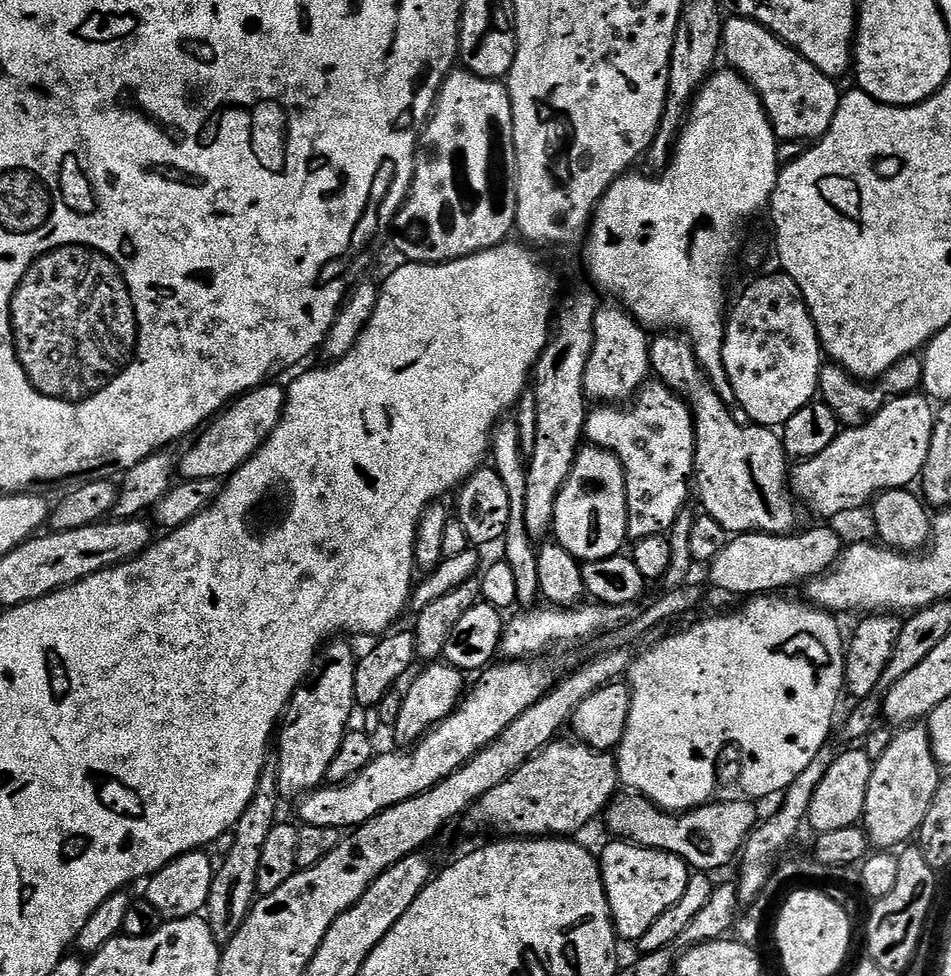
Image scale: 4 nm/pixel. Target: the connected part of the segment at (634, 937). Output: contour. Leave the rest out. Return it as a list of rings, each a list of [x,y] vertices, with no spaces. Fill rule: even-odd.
[[[619,838],[611,842],[613,844],[605,846],[604,853],[599,853],[598,859],[600,877],[604,879],[608,905],[612,911],[612,922],[616,926],[616,935],[621,941],[638,942],[642,934],[646,934],[646,930],[650,930],[650,926],[654,926],[654,922],[658,922],[658,918],[662,918],[662,914],[666,914],[666,910],[670,910],[670,906],[674,906],[674,902],[682,898],[682,894],[686,894],[690,869],[686,861],[669,852],[663,852],[657,848],[643,848]]]

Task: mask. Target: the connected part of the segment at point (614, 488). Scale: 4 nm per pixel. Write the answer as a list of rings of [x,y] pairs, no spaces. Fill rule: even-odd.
[[[595,446],[581,447],[576,453],[576,464],[554,506],[552,532],[555,543],[581,562],[605,560],[625,551],[629,543],[626,474],[615,454]]]

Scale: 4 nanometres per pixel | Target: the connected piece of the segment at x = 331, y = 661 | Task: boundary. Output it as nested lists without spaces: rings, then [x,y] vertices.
[[[336,638],[324,645],[308,679],[297,688],[284,710],[278,728],[280,761],[276,783],[281,797],[300,798],[321,787],[330,770],[330,762],[334,762],[334,754],[338,754],[338,746],[342,746],[342,738],[349,731],[348,719],[352,716],[352,708],[357,707],[354,694],[357,657],[352,656],[352,648],[344,640],[347,639]]]

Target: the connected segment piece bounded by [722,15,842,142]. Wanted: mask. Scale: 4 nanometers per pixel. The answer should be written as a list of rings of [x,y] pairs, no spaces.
[[[733,15],[725,19],[722,56],[756,89],[772,121],[772,128],[781,141],[815,142],[828,133],[842,95],[841,89],[836,89],[837,81],[822,74],[818,66],[779,40],[769,28],[763,28],[745,16]]]

